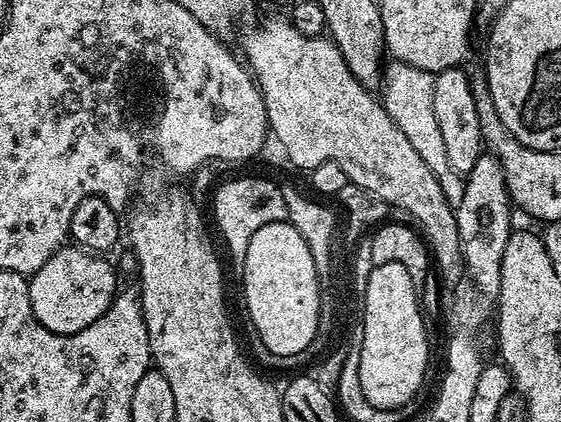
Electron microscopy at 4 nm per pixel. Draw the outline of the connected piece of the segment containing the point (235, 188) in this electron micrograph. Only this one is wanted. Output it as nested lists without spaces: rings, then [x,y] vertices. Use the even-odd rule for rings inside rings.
[[[239,176],[227,178],[214,189],[215,224],[235,259],[235,268],[241,270],[245,266],[245,254],[249,250],[249,238],[261,230],[261,226],[269,226],[273,222],[287,220],[285,200],[282,198],[282,187],[263,176]]]

